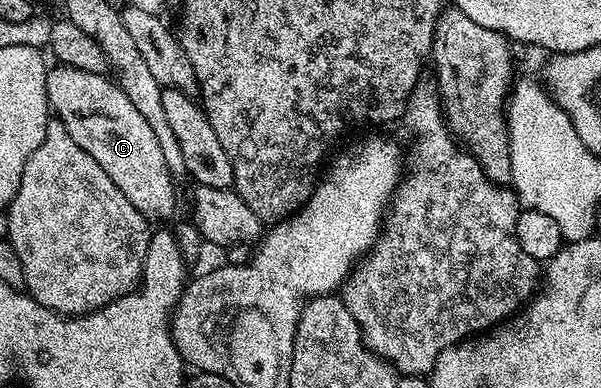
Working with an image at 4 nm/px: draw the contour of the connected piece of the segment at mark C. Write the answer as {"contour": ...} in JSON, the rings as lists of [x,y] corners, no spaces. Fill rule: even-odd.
{"contour":[[[60,64],[54,67],[47,76],[47,96],[50,111],[55,115],[56,121],[65,125],[71,140],[75,140],[75,144],[79,144],[79,148],[83,148],[83,152],[87,152],[87,156],[91,156],[91,160],[95,160],[95,164],[99,164],[99,168],[103,168],[103,172],[111,176],[115,188],[119,188],[119,192],[123,192],[123,196],[127,196],[127,200],[131,200],[131,204],[139,208],[142,216],[150,220],[171,217],[177,206],[177,190],[173,187],[175,179],[167,168],[167,160],[163,160],[163,151],[155,140],[155,132],[151,132],[147,120],[143,120],[143,115],[135,109],[135,104],[127,100],[112,77]]]}

